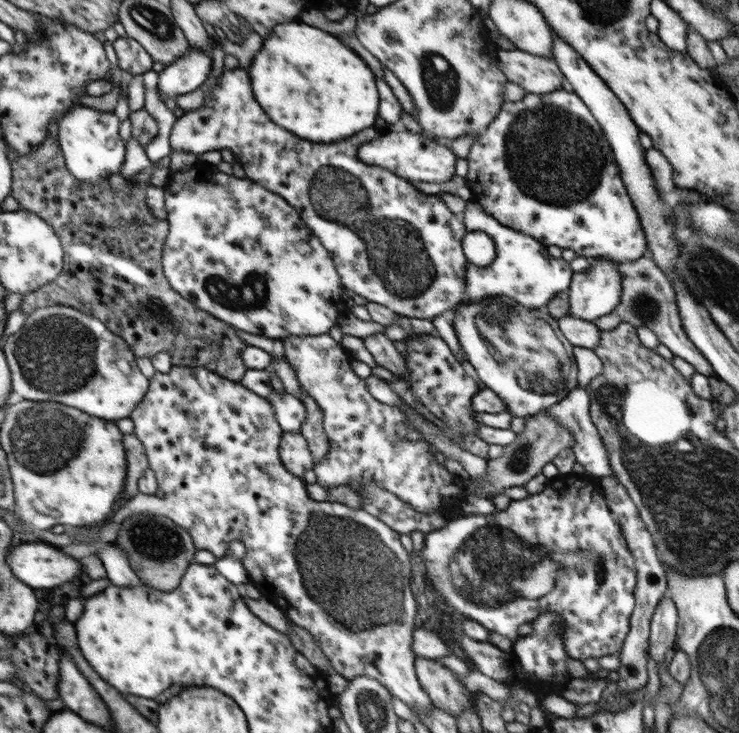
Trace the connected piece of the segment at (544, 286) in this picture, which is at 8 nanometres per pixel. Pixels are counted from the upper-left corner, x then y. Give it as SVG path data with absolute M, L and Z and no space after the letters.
M472 200L468 201L464 211L464 228L467 232L482 231L488 234L496 249L496 257L488 267L476 267L466 264L466 299L462 299L452 313L458 312L458 308L480 302L484 298L494 296L506 296L515 302L520 302L522 307L529 311L548 306L548 302L558 294L567 291L570 287L572 276L575 274L570 264L561 259L556 259L548 254L548 248L536 239L502 226L493 216L490 216L481 204Z

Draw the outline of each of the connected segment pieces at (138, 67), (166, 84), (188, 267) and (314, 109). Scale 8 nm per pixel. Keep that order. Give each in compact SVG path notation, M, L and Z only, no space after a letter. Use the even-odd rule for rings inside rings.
M128 36L118 37L113 48L118 58L117 67L122 71L135 75L144 74L152 68L153 58L137 40Z
M193 46L176 62L159 72L157 82L159 94L176 100L177 96L194 92L205 82L212 68L210 52L202 52Z
M221 171L216 174L216 178L216 188L224 192L218 192L220 196L216 196L216 200L206 208L214 208L214 204L218 206L220 198L220 208L226 206L224 216L214 216L210 214L210 210L206 212L206 208L202 210L202 214L198 214L196 210L182 208L184 194L182 190L176 190L174 182L170 182L174 194L165 192L169 230L163 247L162 265L170 287L200 310L250 334L283 339L288 335L316 336L328 333L330 328L337 324L336 318L344 310L336 302L346 298L343 294L344 285L330 258L332 255L324 248L322 242L318 242L314 232L304 224L304 219L298 211L279 194L250 179L228 176ZM200 216L206 218L202 220L206 226L196 226L196 218L200 220Z
M292 20L274 26L247 70L255 99L272 122L312 142L334 142L370 128L378 118L377 82L366 64L336 36Z

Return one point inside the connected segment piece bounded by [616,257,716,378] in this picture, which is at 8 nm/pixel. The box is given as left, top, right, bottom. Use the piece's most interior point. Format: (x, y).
(648, 299)

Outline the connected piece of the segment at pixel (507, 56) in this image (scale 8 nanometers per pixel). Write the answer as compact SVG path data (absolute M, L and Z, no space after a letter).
M518 48L511 51L498 49L496 59L507 80L522 87L527 93L550 94L555 90L562 89L564 86L566 78L554 59L528 54Z

